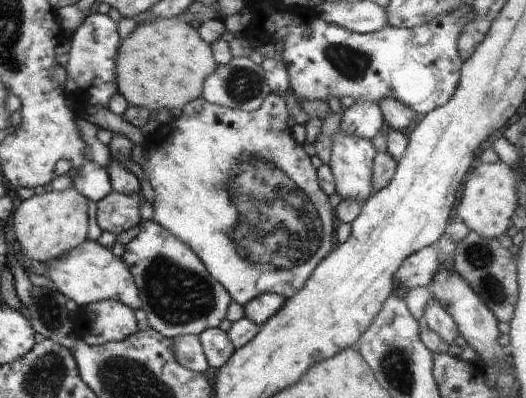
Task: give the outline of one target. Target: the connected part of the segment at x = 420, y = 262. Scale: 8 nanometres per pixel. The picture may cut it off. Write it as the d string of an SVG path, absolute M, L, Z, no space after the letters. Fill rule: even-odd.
M431 245L409 255L395 272L394 277L397 277L397 281L401 281L410 289L412 287L430 288L433 277L436 276L440 267L439 254Z

